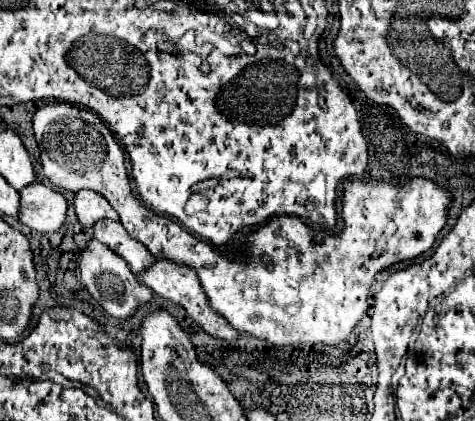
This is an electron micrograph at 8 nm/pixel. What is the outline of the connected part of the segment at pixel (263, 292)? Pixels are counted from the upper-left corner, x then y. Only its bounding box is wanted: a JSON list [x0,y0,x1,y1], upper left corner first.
[32,103,450,347]

